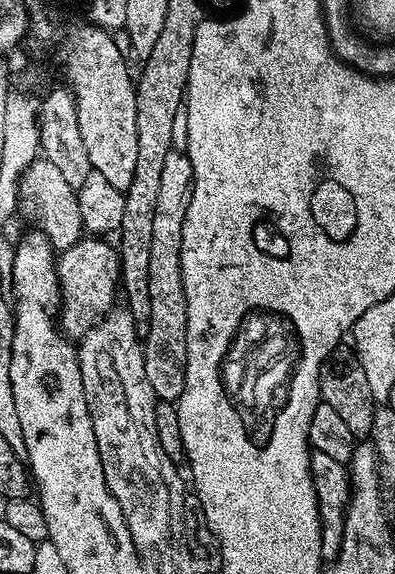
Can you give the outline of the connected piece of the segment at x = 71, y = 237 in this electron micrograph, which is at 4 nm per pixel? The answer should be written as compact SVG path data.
M36 158L23 171L19 179L19 203L18 207L32 220L34 227L49 238L51 247L56 250L72 248L80 243L85 229L81 218L81 206L79 194L76 188L65 182L64 176L53 166L53 162L42 158Z

